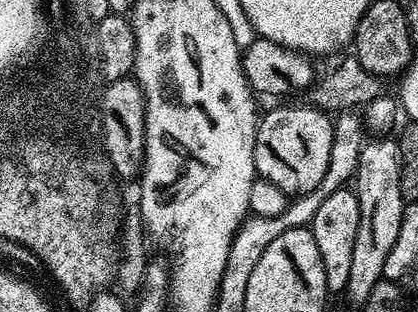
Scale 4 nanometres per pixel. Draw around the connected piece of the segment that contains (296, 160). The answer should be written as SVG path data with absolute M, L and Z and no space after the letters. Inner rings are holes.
M282 105L263 116L256 131L255 174L280 187L287 195L307 193L320 187L332 155L334 123L329 112L304 105Z

